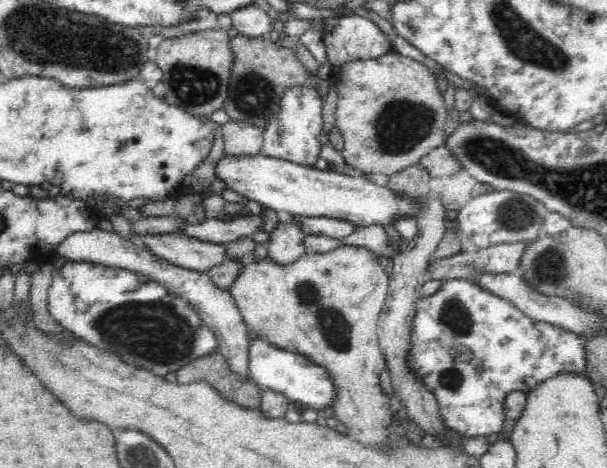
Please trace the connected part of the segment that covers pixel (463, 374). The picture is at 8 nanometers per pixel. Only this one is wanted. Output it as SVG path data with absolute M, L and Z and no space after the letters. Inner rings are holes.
M467 279L441 281L435 293L417 300L409 340L409 372L435 396L444 425L466 439L501 431L509 393L527 394L557 375L584 376L588 365L585 339L529 319L510 301Z

